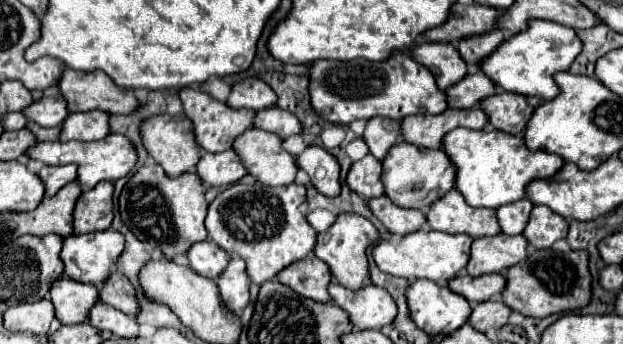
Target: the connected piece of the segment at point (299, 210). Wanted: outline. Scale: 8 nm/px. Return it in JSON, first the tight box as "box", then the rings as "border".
{"box":[206,183,316,285],"border":[[[234,183],[208,205],[206,229],[212,241],[226,253],[240,255],[246,261],[246,273],[252,283],[262,285],[274,279],[286,265],[304,259],[314,249],[316,231],[304,219],[304,201],[304,185],[290,183],[280,189],[270,189],[262,183]]]}

